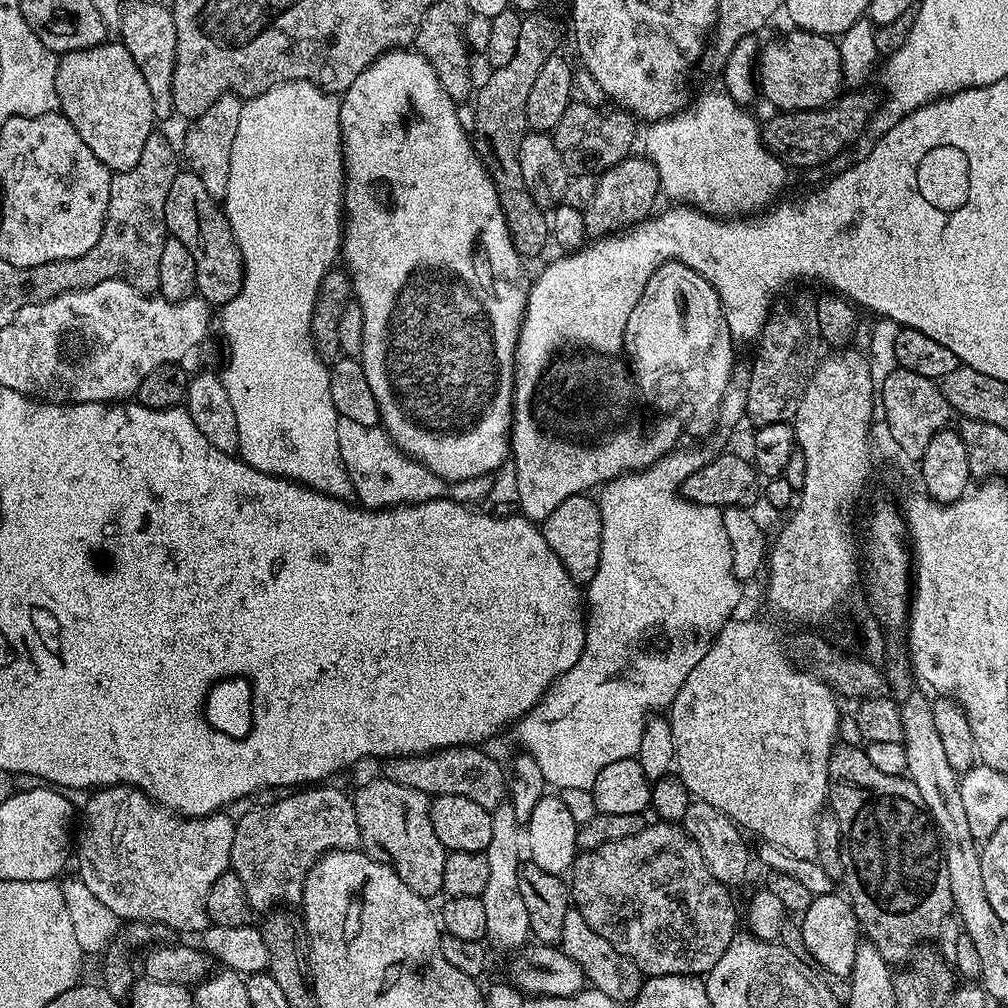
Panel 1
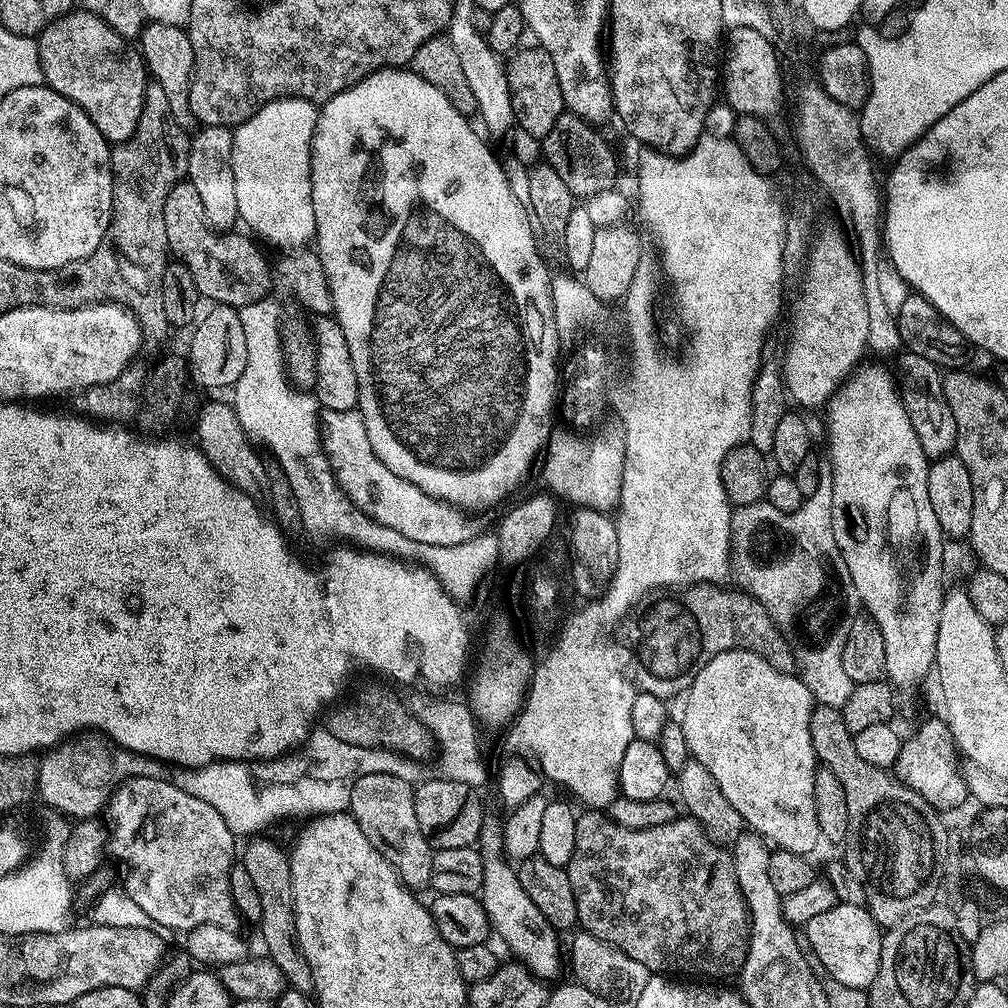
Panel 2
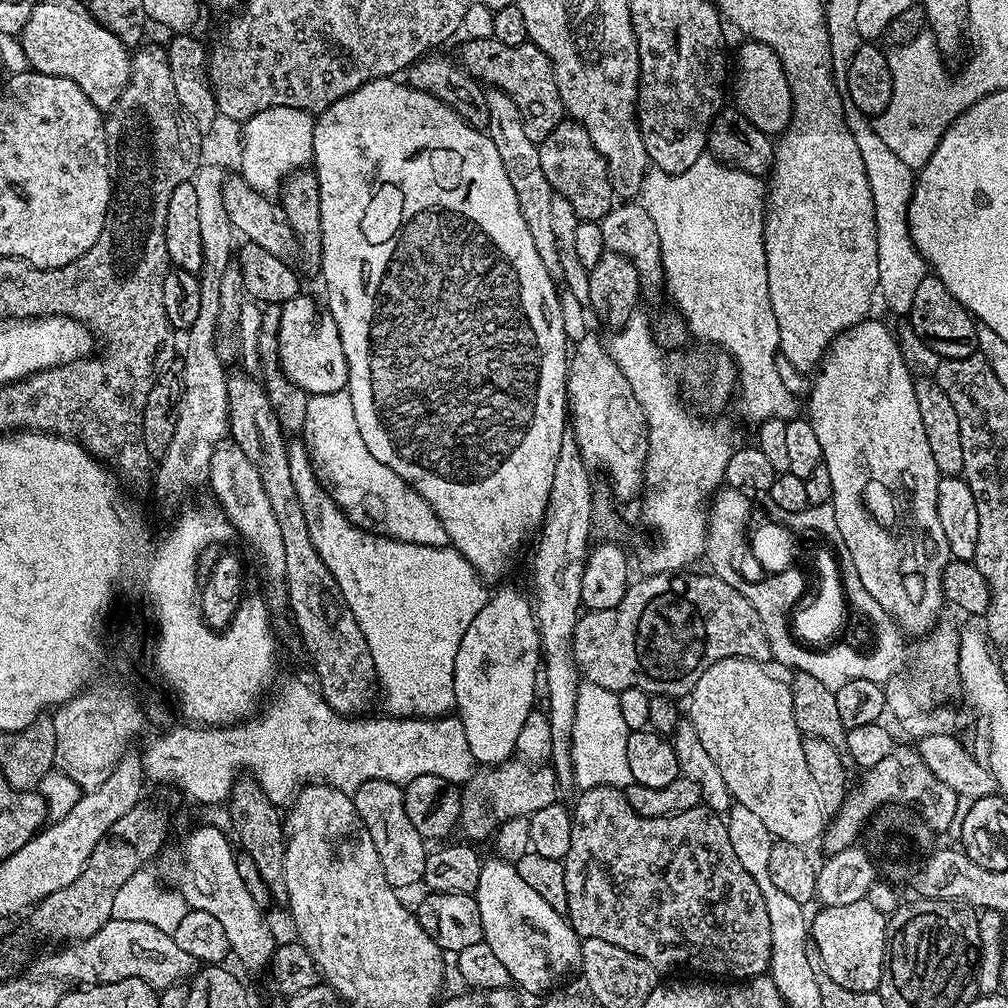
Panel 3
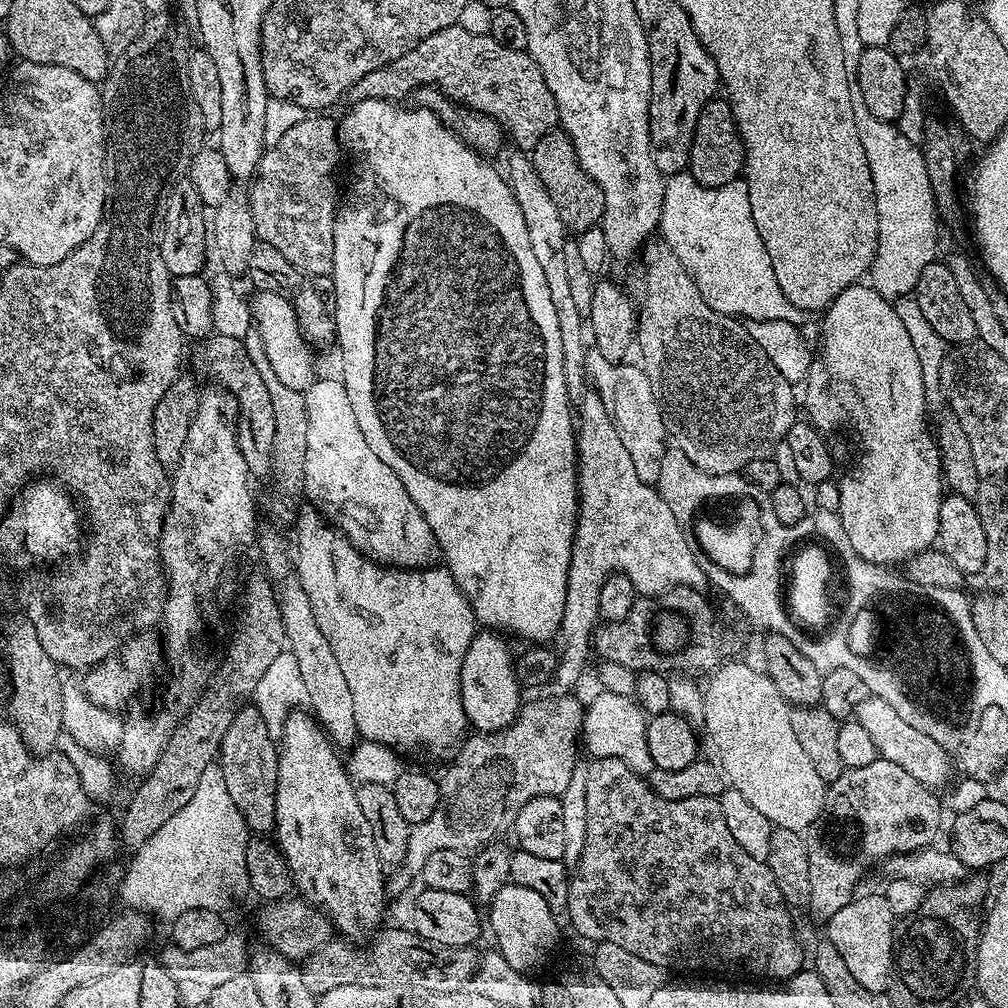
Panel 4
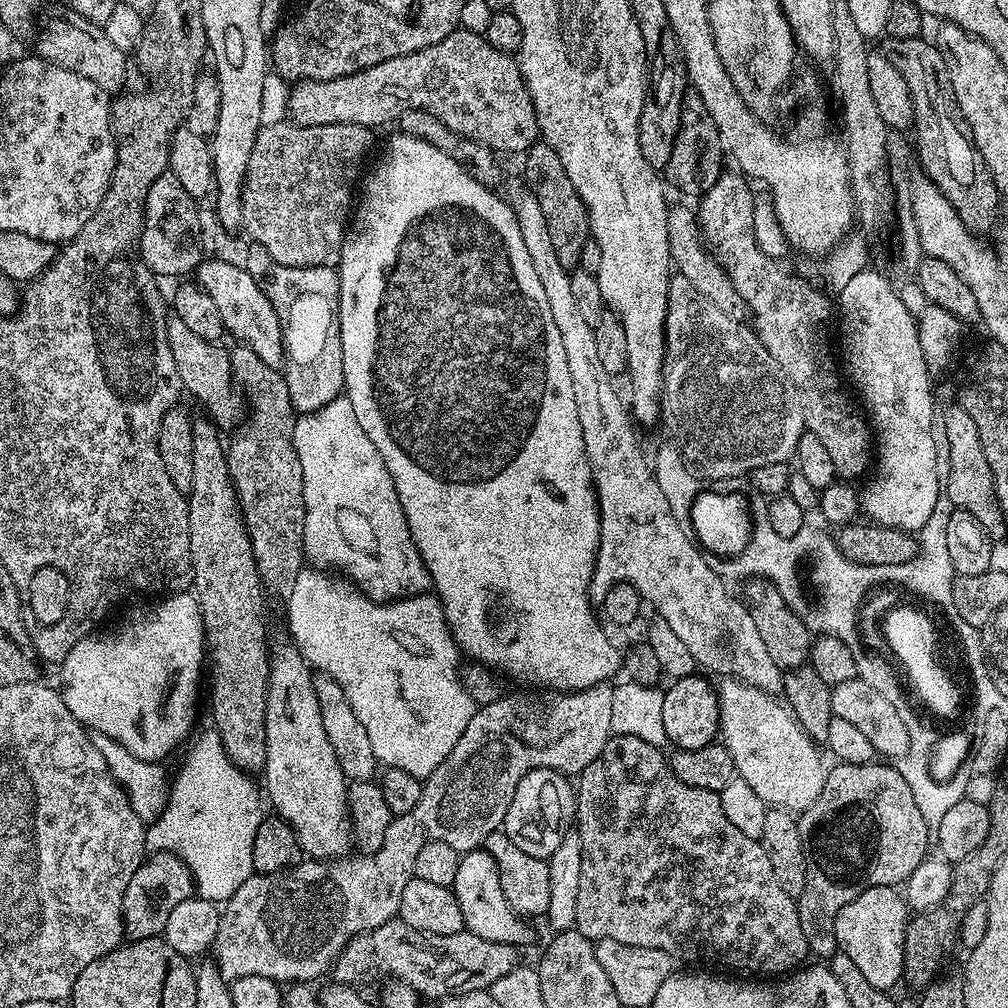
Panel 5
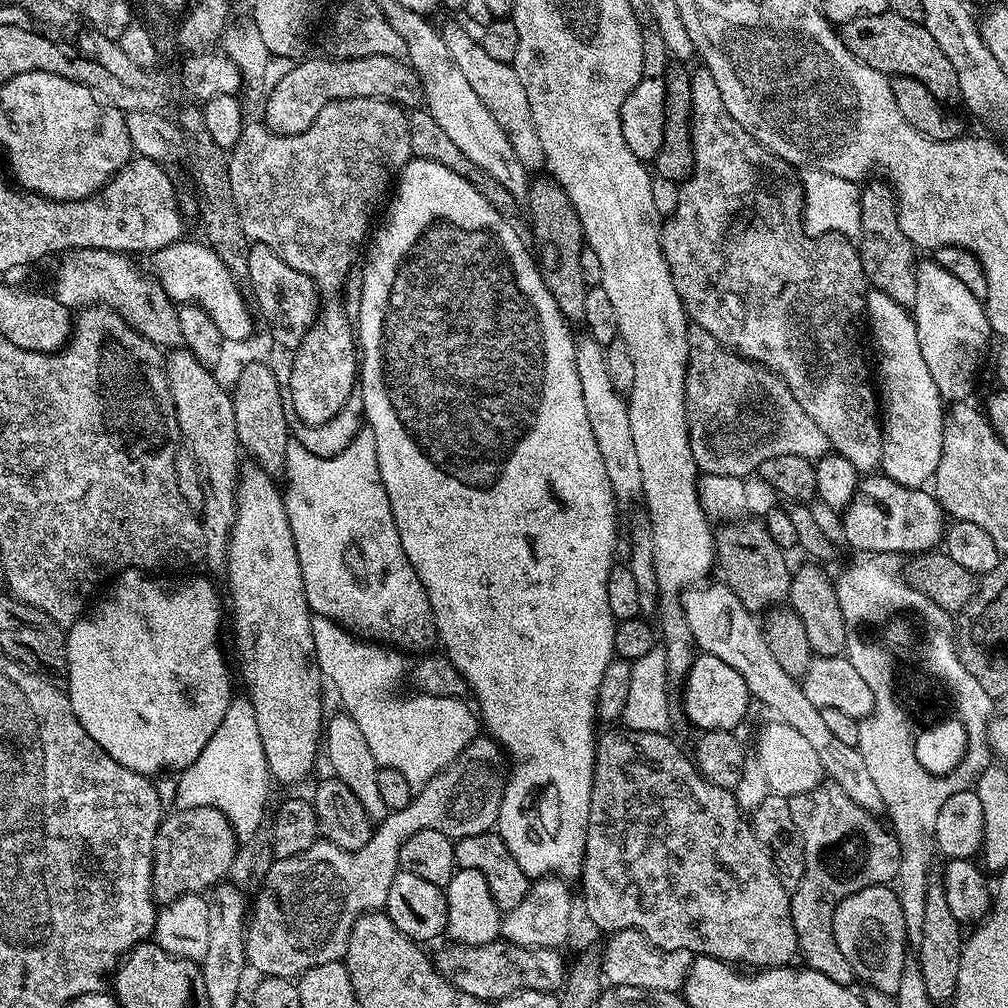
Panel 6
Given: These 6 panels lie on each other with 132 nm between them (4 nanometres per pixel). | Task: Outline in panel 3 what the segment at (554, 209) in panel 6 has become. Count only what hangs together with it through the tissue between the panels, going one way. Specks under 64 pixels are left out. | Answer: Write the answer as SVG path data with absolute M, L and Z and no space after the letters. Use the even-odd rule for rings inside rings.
M571 118L561 120L560 124L554 126L554 130L550 130L550 134L546 134L546 138L539 141L538 145L542 171L549 180L549 186L552 187L553 193L566 198L566 202L570 202L570 206L574 206L574 214L581 221L600 221L612 209L614 193L612 184L608 181L606 162L602 158L602 154L598 154L598 150L594 150L594 142L590 142L590 134L586 134L580 121Z

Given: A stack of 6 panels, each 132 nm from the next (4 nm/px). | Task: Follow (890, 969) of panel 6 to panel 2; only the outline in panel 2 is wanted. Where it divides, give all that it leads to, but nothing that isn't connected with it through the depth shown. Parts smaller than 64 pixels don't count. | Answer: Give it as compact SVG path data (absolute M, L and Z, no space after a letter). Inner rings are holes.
M837 902L834 907L825 910L823 914L814 914L814 918L810 918L810 922L803 925L802 931L806 934L806 938L810 938L810 946L814 946L814 954L818 954L818 959L822 961L822 969L830 974L830 978L838 978L838 982L844 983L845 986L865 990L872 987L874 978L878 978L878 966L882 958L884 942L880 925L868 913L865 905L848 905Z

